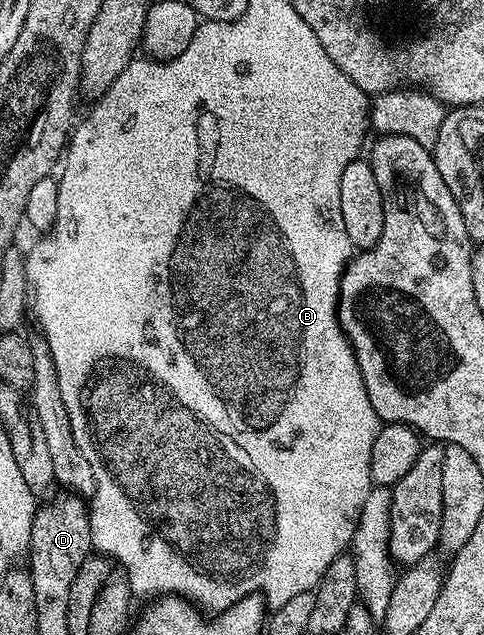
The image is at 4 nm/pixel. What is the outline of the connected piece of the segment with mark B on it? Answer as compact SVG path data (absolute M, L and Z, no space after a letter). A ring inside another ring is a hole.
M205 20L205 21L202 21L202 22L201 22L201 23L200 23L200 25L198 25L198 28L197 28L197 31L196 31L196 32L195 32L195 36L191 36L191 44L187 44L187 48L186 48L186 49L185 49L185 51L183 51L183 52L182 52L182 53L181 53L181 55L179 55L179 57L177 57L177 58L174 58L174 59L172 59L172 60L170 60L170 61L167 61L167 62L158 62L158 61L156 61L156 60L144 60L144 61L145 61L145 62L140 62L140 60L134 60L134 61L132 61L132 62L129 62L129 63L128 63L128 64L127 64L127 68L123 68L123 72L119 72L119 76L115 76L115 84L111 84L111 88L107 88L107 92L106 92L106 93L105 93L105 95L103 95L103 97L101 97L101 98L98 98L98 99L96 99L96 101L94 101L94 102L93 102L93 103L92 103L92 105L90 105L90 106L93 106L93 107L91 107L91 108L90 108L90 110L89 110L89 115L87 115L87 116L86 116L86 118L85 118L85 119L83 119L83 120L82 120L82 122L81 122L81 119L80 119L80 121L78 121L78 122L77 122L77 123L76 123L76 126L75 126L75 129L74 129L74 130L73 130L73 131L72 131L72 134L71 134L71 137L70 137L70 138L69 138L69 139L68 139L68 142L67 142L67 153L66 153L66 154L65 154L65 155L64 155L64 158L63 158L63 166L64 166L64 162L65 162L65 171L63 171L63 172L62 172L62 174L59 174L59 181L58 181L58 183L57 183L57 191L58 191L58 192L59 192L59 212L55 212L55 224L54 224L54 225L53 225L53 226L52 226L52 228L50 228L50 229L49 229L49 231L47 231L47 233L46 233L46 234L45 234L45 235L44 235L44 236L41 236L41 237L38 237L38 238L41 238L41 239L39 239L39 240L38 240L38 242L37 242L37 243L35 243L35 244L34 244L34 246L33 246L33 251L31 251L31 252L30 252L30 251L28 251L28 254L27 254L27 257L26 257L26 259L25 259L25 267L26 267L26 268L27 268L27 280L28 280L28 281L29 281L29 285L30 285L30 287L31 287L31 314L34 314L34 316L35 316L35 317L37 317L37 322L38 322L38 324L39 324L39 325L41 325L41 330L39 330L39 334L40 334L40 337L42 337L42 338L44 338L44 339L45 339L45 342L46 342L46 343L47 343L47 345L49 345L49 351L50 351L50 352L51 352L51 356L52 356L52 357L53 357L53 359L54 359L54 360L55 360L55 368L56 368L56 369L57 369L57 375L58 375L58 376L59 376L59 392L61 392L61 393L62 393L62 394L63 394L63 408L67 408L67 420L68 420L68 421L69 421L69 424L70 424L70 426L71 426L71 432L72 432L72 433L73 433L73 439L74 439L74 440L75 440L75 444L76 444L76 445L77 445L77 449L78 449L78 450L80 450L80 451L81 451L81 455L83 455L83 456L84 456L84 457L85 457L85 459L86 459L86 460L87 460L87 464L91 464L91 472L92 472L92 473L93 473L93 475L94 475L94 476L95 476L95 484L96 484L96 485L97 485L97 493L96 493L96 495L95 495L95 497L94 497L94 498L93 498L93 499L92 499L92 502L91 502L91 521L92 521L92 523L93 523L93 550L94 550L94 551L96 551L96 553L97 553L97 554L98 554L98 555L101 555L101 556L104 556L104 557L106 557L106 558L111 558L111 559L113 559L113 561L114 561L114 562L116 562L116 563L117 563L117 565L118 565L118 566L120 566L120 567L121 567L121 569L122 569L122 570L124 570L124 571L125 571L125 575L127 575L127 576L128 576L128 577L129 577L129 586L130 586L130 587L131 587L131 589L132 589L132 590L133 590L133 593L134 593L134 595L136 595L136 597L137 597L137 598L138 598L138 599L140 599L140 598L145 598L145 599L144 599L144 600L149 600L149 599L152 599L152 598L153 598L153 597L154 597L154 596L176 596L176 597L178 597L178 598L188 598L188 599L189 599L189 601L190 601L190 602L192 602L192 603L194 603L194 604L196 604L196 605L197 605L197 606L198 606L198 607L200 607L200 609L201 609L201 610L202 610L202 611L205 611L205 612L220 612L220 611L223 611L223 610L226 610L226 609L227 609L227 608L231 608L231 607L232 607L232 606L233 606L233 605L234 605L234 604L236 604L236 602L238 602L238 601L239 601L239 600L243 600L243 599L244 599L244 598L246 598L246 596L247 596L247 595L249 595L249 594L260 594L260 595L261 595L261 597L262 597L262 598L264 598L264 599L265 599L265 604L266 604L266 607L269 607L269 608L276 608L276 607L279 607L279 606L282 606L282 605L283 605L283 604L287 604L287 600L291 600L291 599L293 599L293 598L294 598L294 597L295 597L295 596L299 596L299 592L307 592L307 591L308 591L308 590L312 590L312 591L314 591L314 590L316 590L316 588L317 588L317 585L318 585L318 584L319 584L319 580L320 580L320 579L321 579L321 577L322 577L322 576L323 576L323 572L327 572L327 564L331 564L331 560L335 560L335 559L336 559L336 558L338 558L338 556L340 556L340 555L341 555L341 554L343 554L343 553L346 553L346 551L348 551L348 550L349 550L349 549L350 549L350 546L351 546L351 543L352 543L352 540L353 540L353 537L354 537L354 536L355 536L355 528L356 528L356 525L357 525L357 524L358 524L358 523L359 523L359 516L360 516L360 512L361 512L361 511L362 511L362 509L363 509L363 502L364 502L364 501L366 501L366 500L367 500L367 494L368 494L368 492L369 492L369 490L370 490L370 489L372 489L372 488L373 488L373 487L374 487L374 485L373 485L373 481L372 481L372 480L371 480L371 444L375 444L375 436L376 436L376 435L377 435L377 431L378 431L378 430L380 430L380 429L381 429L381 427L382 427L382 425L383 425L383 423L382 423L382 421L381 421L381 419L380 419L380 418L378 418L378 417L377 417L377 413L376 413L376 412L375 412L375 408L371 408L371 396L367 396L367 388L366 388L366 387L365 387L365 385L364 385L364 384L363 384L363 376L362 376L362 375L361 375L361 373L360 373L360 372L359 372L359 364L358 364L358 363L357 363L357 361L356 361L356 360L355 360L355 356L354 356L354 355L353 355L353 347L352 347L352 346L350 346L350 344L349 344L349 340L348 340L348 338L346 338L346 337L345 337L345 334L344 334L344 333L343 333L343 332L342 332L342 331L341 331L341 322L340 322L340 321L339 321L339 320L338 320L338 319L337 319L337 300L338 300L338 298L340 298L340 296L341 296L341 273L342 273L342 272L343 272L343 271L344 271L344 270L345 270L345 268L346 268L346 266L348 266L348 265L349 265L349 263L350 263L350 261L351 261L351 255L352 255L352 254L353 254L353 253L354 253L354 250L355 250L355 247L353 247L353 245L352 245L352 244L351 244L351 240L350 240L350 239L349 239L349 237L348 237L348 236L347 236L347 228L346 228L346 227L345 227L345 226L344 226L344 224L343 224L343 212L342 212L342 211L341 211L341 209L340 209L340 208L339 208L339 180L343 180L343 179L344 179L344 178L346 178L346 176L347 176L347 171L348 171L348 170L345 170L345 169L347 169L347 168L348 168L348 166L349 166L349 165L351 165L351 164L352 164L352 162L353 162L353 161L355 161L355 160L356 160L356 158L357 158L357 153L359 153L359 152L360 152L360 150L361 150L361 137L363 137L363 136L364 136L364 134L365 134L365 129L366 129L366 130L367 130L367 131L368 131L368 130L369 130L369 129L370 129L370 126L371 126L371 123L370 123L370 121L369 121L369 108L370 108L370 105L371 105L371 98L370 98L370 95L368 95L368 94L364 94L364 93L363 93L363 91L361 91L361 90L360 90L360 89L359 89L359 87L357 87L357 86L356 86L356 85L355 85L355 83L354 83L354 82L353 82L353 81L352 81L352 80L351 80L351 79L350 79L350 78L348 78L348 77L347 77L347 76L346 76L346 75L345 75L345 74L344 74L344 73L343 73L343 72L342 72L342 71L341 71L341 70L340 70L340 68L339 68L339 67L337 67L337 65L336 65L336 64L335 64L335 60L330 60L330 62L261 62L261 54L245 54L245 38L237 38L237 30L217 30L217 22L211 22L211 21L208 21L208 20Z

